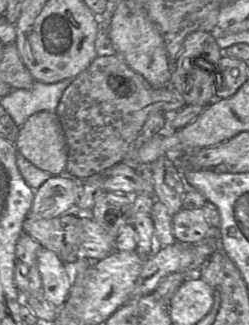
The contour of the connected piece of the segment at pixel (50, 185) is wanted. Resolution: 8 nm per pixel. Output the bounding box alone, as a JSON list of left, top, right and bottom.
[29,174,81,219]

